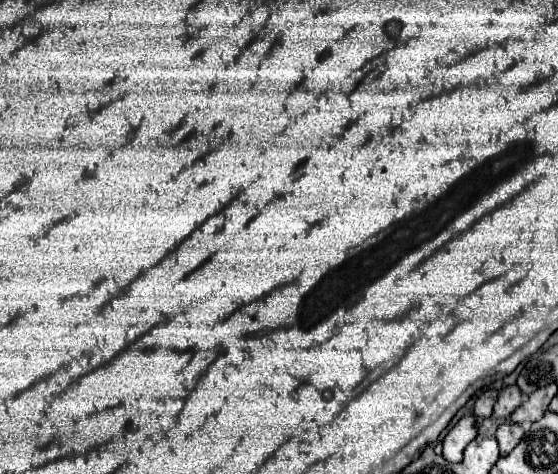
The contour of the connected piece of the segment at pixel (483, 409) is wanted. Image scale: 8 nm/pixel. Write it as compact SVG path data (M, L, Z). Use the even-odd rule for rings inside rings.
M485 389L475 401L475 415L477 417L489 417L491 409L493 409L493 405L497 401L497 395L499 395L497 389Z

